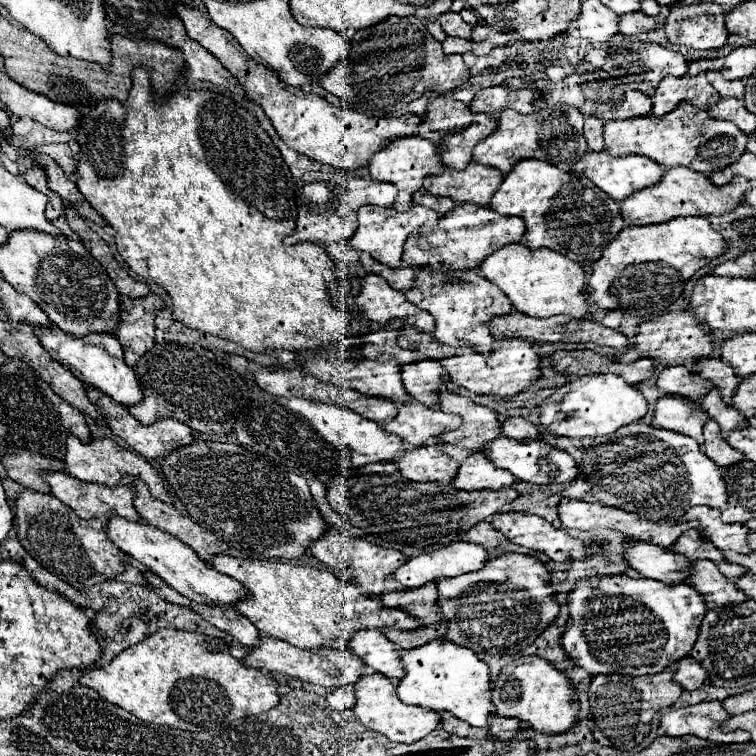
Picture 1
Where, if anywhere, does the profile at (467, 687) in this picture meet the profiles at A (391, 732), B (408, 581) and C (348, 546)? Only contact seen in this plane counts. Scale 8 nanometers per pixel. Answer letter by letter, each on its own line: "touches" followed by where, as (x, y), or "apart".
A: touches (412, 704)
B: apart
C: apart

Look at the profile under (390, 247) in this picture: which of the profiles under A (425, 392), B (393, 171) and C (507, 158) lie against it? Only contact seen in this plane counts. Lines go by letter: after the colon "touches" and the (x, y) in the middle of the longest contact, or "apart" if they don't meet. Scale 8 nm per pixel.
A: apart
B: touches (402, 211)
C: apart

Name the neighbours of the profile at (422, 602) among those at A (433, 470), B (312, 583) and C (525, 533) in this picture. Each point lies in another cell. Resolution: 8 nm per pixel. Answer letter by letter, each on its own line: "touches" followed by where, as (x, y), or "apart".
A: apart
B: touches (411, 615)
C: apart

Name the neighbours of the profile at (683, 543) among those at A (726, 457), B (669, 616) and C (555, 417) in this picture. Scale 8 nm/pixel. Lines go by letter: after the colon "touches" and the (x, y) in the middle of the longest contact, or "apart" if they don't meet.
A: apart
B: apart
C: apart

